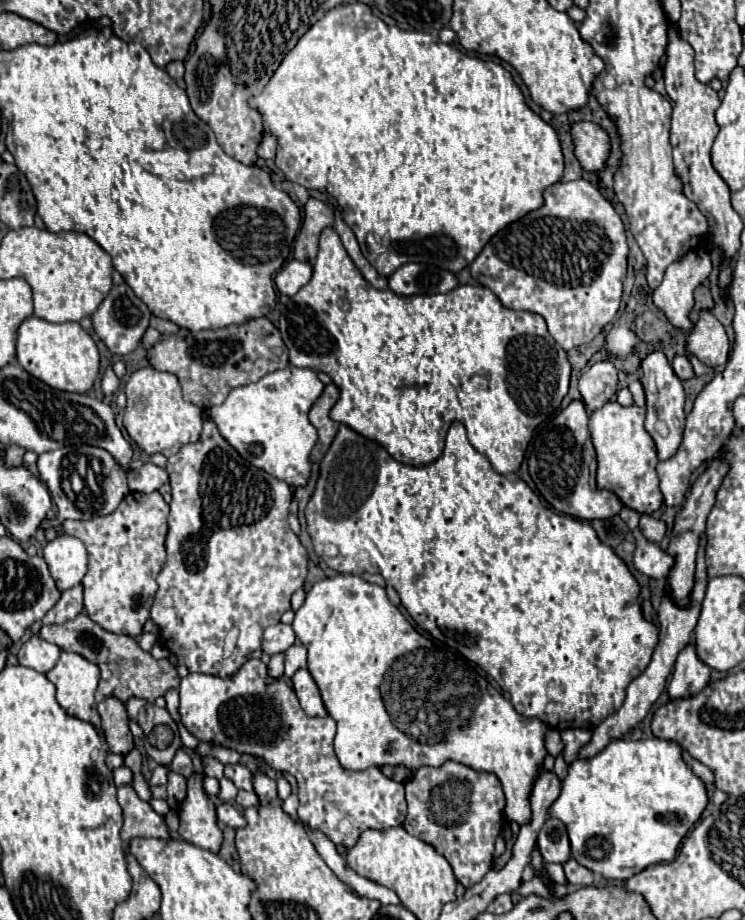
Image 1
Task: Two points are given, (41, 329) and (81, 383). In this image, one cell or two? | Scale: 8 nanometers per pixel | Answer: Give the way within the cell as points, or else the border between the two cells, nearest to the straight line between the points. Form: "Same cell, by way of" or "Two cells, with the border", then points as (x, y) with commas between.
Same cell, by way of (51, 346), (61, 356)

